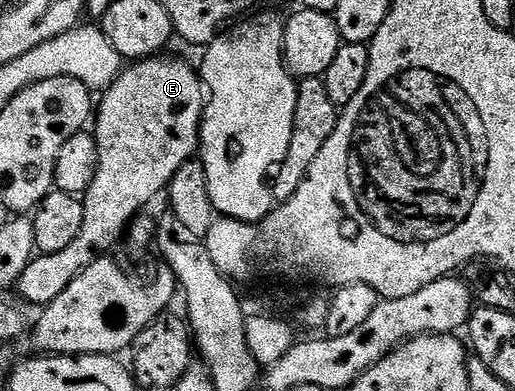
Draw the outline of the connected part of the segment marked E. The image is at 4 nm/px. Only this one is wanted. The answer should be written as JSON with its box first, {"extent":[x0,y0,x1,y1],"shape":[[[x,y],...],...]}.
{"extent":[16,54,207,306],"shape":[[[158,54],[155,56],[146,56],[144,60],[130,63],[128,66],[122,67],[121,72],[114,78],[113,84],[109,88],[104,89],[105,96],[95,108],[95,124],[97,120],[97,128],[95,127],[95,135],[97,137],[97,149],[99,150],[99,166],[95,170],[95,182],[91,182],[91,186],[83,194],[83,230],[79,230],[79,238],[75,238],[75,242],[71,242],[71,246],[67,246],[64,250],[59,250],[55,254],[37,254],[27,266],[27,270],[23,270],[23,274],[17,279],[16,291],[21,291],[21,296],[29,304],[37,304],[36,306],[44,306],[50,304],[55,298],[59,298],[59,294],[63,294],[63,290],[67,290],[67,286],[71,286],[71,282],[75,282],[75,278],[87,266],[91,266],[91,262],[102,259],[117,244],[117,239],[122,239],[123,233],[126,231],[127,225],[132,221],[133,217],[138,215],[157,195],[164,193],[169,187],[171,178],[175,174],[175,170],[179,170],[179,166],[183,166],[183,162],[194,159],[199,152],[199,129],[201,126],[201,114],[205,110],[205,102],[207,93],[201,83],[201,78],[196,67],[193,68],[185,60],[176,60],[170,54]]]}

